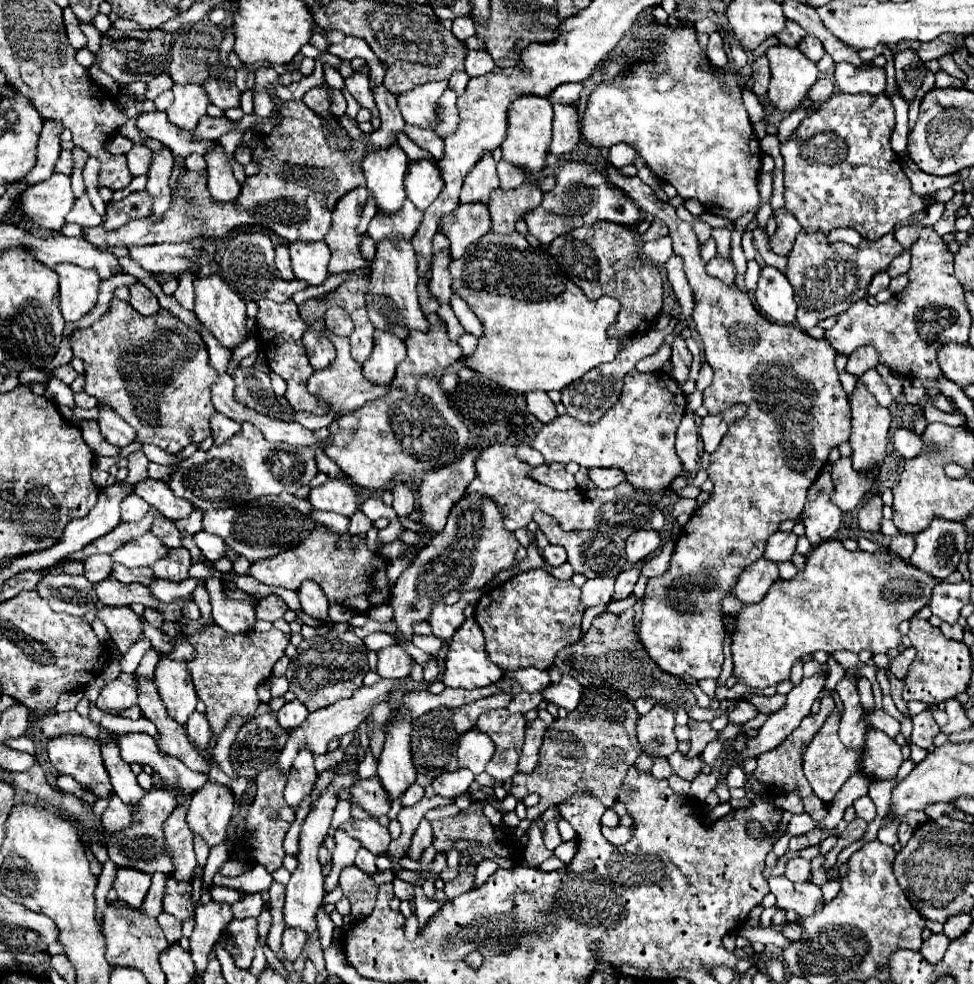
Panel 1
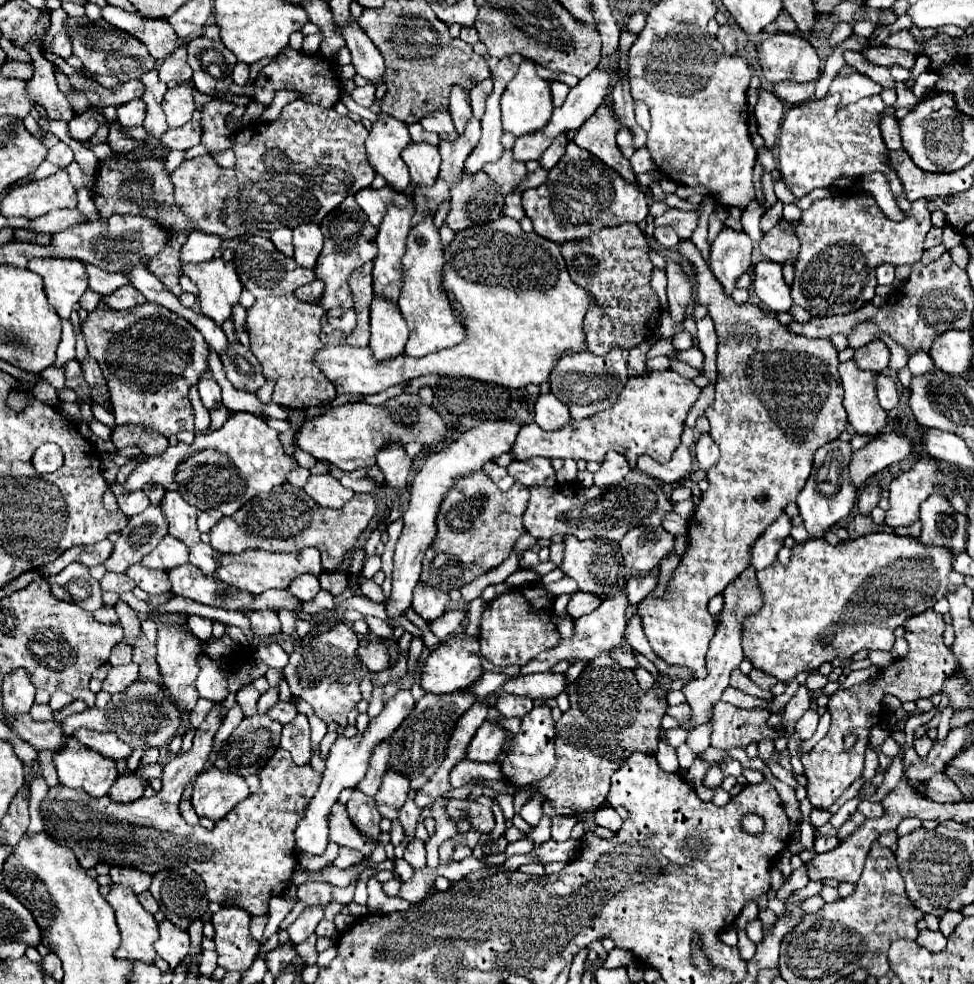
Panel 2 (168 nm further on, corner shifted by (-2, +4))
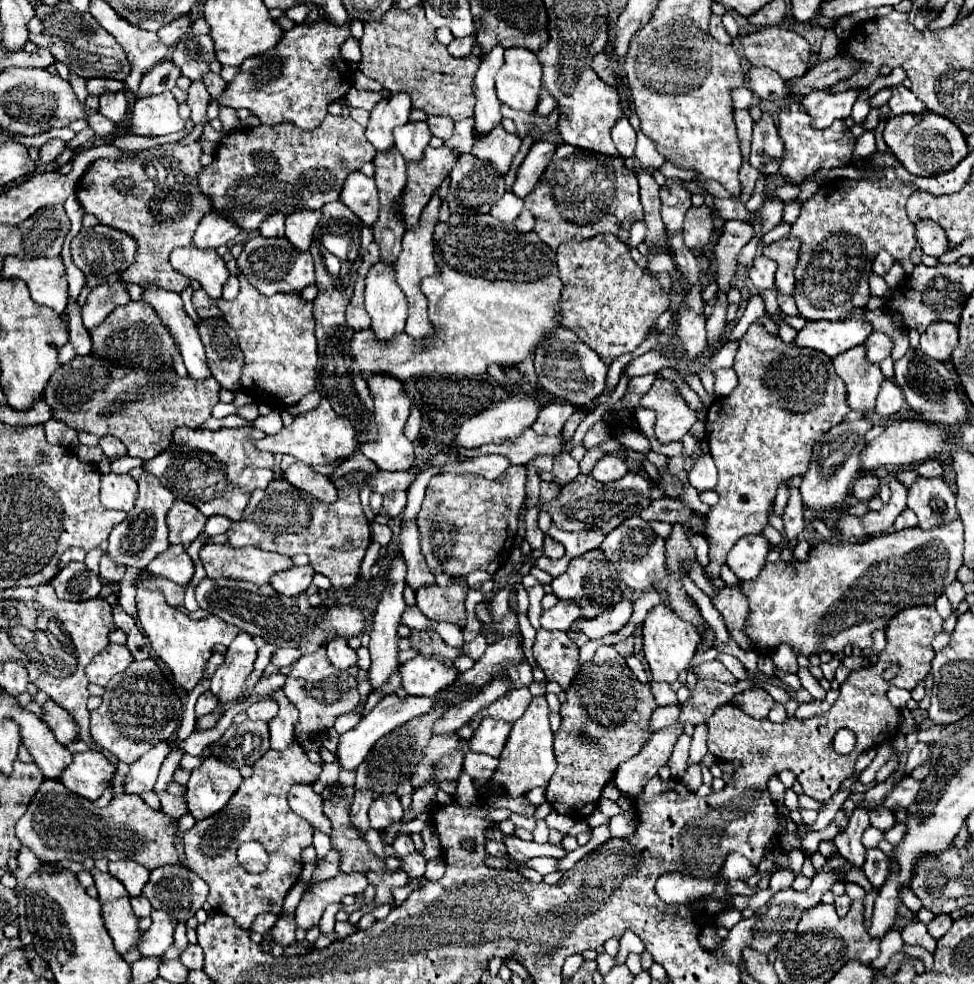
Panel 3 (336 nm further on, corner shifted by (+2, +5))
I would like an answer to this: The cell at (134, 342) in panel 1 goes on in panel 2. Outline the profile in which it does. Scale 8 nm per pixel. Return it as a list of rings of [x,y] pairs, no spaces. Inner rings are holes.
[[[101,301],[99,307],[89,313],[87,321],[81,325],[81,331],[87,341],[89,355],[97,359],[107,381],[115,409],[115,425],[143,423],[151,425],[165,437],[177,435],[179,431],[195,431],[195,411],[189,399],[189,389],[199,383],[199,375],[203,375],[203,371],[209,371],[209,345],[189,321],[167,311],[165,307],[157,307],[155,303],[137,305],[127,311],[111,311],[111,307]]]

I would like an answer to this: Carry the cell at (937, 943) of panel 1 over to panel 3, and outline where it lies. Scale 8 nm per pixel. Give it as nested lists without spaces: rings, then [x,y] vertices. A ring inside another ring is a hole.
[[[923,922],[907,924],[901,934],[903,934],[903,942],[905,944],[909,944],[909,946],[921,946],[921,948],[925,948],[931,954],[935,952],[935,940],[929,936],[927,926]]]

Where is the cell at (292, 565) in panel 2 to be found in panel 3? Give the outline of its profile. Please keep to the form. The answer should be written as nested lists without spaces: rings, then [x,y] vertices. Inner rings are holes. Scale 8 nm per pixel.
[[[207,544],[199,552],[201,564],[207,572],[207,578],[233,578],[233,580],[247,580],[257,586],[267,584],[269,578],[281,570],[291,568],[291,560],[287,556],[281,556],[277,552],[265,552],[255,546],[245,546],[245,548],[233,548],[231,544]]]

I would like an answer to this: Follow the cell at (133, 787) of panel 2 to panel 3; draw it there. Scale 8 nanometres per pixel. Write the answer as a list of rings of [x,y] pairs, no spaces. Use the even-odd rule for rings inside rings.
[[[159,742],[159,746],[151,748],[147,754],[143,754],[143,758],[139,758],[139,762],[133,762],[129,774],[125,776],[125,792],[129,792],[129,794],[151,792],[157,782],[159,768],[161,768],[163,760],[169,756],[169,752],[171,752],[169,744]]]

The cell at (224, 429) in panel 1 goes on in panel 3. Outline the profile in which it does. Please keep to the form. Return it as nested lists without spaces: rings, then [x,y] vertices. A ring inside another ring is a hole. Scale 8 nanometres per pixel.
[[[147,284],[141,288],[143,288],[141,300],[147,302],[159,314],[163,326],[167,326],[167,330],[171,330],[171,336],[175,338],[175,342],[179,346],[179,352],[185,360],[189,376],[199,378],[199,380],[209,378],[211,372],[205,362],[205,350],[199,340],[197,326],[187,316],[181,296],[177,292],[165,290],[155,284]]]

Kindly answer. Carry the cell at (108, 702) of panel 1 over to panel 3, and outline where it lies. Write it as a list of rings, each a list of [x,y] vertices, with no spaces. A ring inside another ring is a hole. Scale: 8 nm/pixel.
[[[109,644],[91,666],[87,666],[87,678],[89,682],[95,682],[99,686],[105,686],[115,674],[127,670],[127,666],[133,662],[131,652],[127,650],[125,644]]]

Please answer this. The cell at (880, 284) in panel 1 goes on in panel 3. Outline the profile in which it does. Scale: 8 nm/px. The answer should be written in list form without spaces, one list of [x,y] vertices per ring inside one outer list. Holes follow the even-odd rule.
[[[881,250],[873,262],[873,272],[879,276],[885,276],[887,270],[895,264],[895,258],[891,258],[891,254],[887,254],[885,250]]]

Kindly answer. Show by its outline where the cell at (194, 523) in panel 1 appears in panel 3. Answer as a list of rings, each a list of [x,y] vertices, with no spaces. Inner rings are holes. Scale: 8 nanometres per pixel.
[[[211,516],[205,524],[205,534],[207,536],[217,536],[217,534],[225,534],[231,526],[231,520],[229,518],[223,518],[223,516]]]

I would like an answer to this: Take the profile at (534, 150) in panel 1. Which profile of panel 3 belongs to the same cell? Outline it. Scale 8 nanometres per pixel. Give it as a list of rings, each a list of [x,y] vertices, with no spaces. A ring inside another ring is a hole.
[[[519,46],[505,50],[505,64],[495,76],[499,102],[513,110],[533,112],[541,90],[541,62],[531,50]]]

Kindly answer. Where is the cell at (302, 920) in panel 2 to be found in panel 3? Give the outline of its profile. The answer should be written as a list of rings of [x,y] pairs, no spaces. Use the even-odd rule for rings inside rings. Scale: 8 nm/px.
[[[339,872],[335,878],[317,882],[313,884],[301,898],[297,910],[295,910],[295,920],[297,926],[303,930],[309,930],[319,924],[323,910],[333,904],[341,902],[343,896],[347,894],[361,894],[367,888],[367,878],[363,874],[343,874]]]

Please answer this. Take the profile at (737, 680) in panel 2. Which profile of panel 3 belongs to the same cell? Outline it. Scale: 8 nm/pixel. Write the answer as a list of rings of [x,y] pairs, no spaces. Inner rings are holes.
[[[717,660],[703,662],[703,664],[695,666],[693,672],[695,672],[697,678],[715,678],[715,680],[719,680],[719,682],[727,682],[727,684],[735,684],[735,682],[737,682],[735,676],[733,676],[723,664],[719,664]]]

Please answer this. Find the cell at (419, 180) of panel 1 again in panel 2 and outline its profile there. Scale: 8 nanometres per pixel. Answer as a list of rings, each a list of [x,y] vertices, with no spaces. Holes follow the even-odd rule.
[[[409,143],[401,153],[401,157],[411,171],[411,183],[415,187],[435,183],[435,177],[439,175],[439,165],[441,165],[437,147],[429,143]]]

